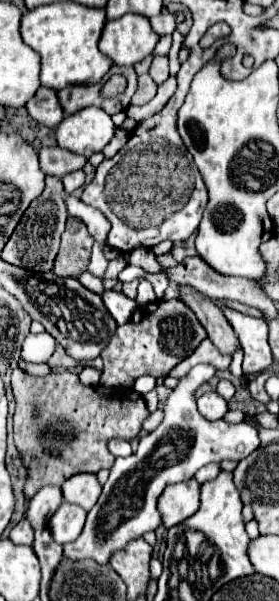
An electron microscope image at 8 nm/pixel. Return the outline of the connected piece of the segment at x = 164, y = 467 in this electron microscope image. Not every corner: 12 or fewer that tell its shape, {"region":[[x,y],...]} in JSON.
{"region":[[193,367],[161,425],[115,459],[63,555],[109,563],[161,525],[157,499],[203,465],[259,447],[249,423],[207,421]]}

